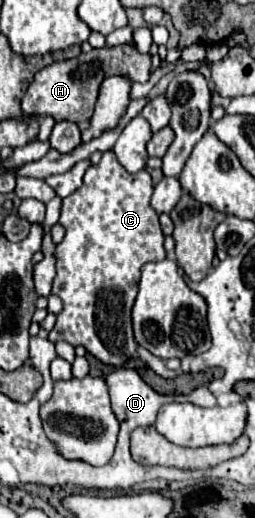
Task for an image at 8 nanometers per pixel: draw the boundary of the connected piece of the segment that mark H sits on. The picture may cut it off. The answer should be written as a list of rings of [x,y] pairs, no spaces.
[[[120,44],[112,48],[110,46],[96,48],[72,60],[54,62],[36,72],[32,84],[28,86],[22,98],[22,112],[52,116],[56,122],[68,120],[78,124],[82,120],[90,120],[98,96],[98,82],[102,82],[102,78],[110,74],[126,74],[132,78],[132,82],[144,84],[150,78],[150,54],[140,54],[132,44]]]

